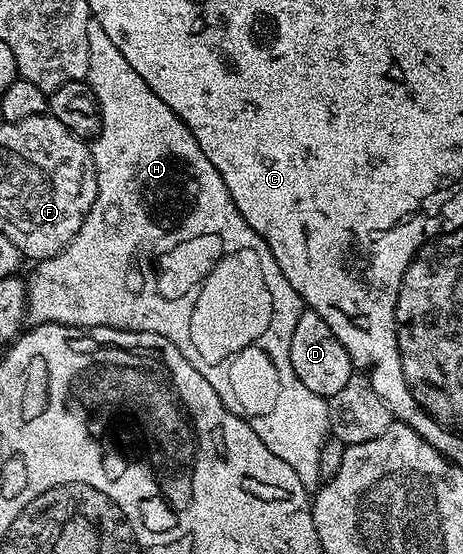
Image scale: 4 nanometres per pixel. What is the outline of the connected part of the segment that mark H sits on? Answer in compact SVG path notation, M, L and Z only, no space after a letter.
M93 19L88 23L88 59L88 83L100 103L102 112L102 129L92 142L98 194L78 234L55 257L39 261L33 266L34 270L26 281L27 318L34 325L71 325L77 329L91 329L103 325L113 329L131 329L137 333L164 335L164 339L171 341L182 352L184 359L188 359L188 363L192 363L192 367L196 367L196 371L200 371L200 375L204 375L204 379L212 383L212 391L220 395L224 407L244 419L248 427L252 427L252 431L260 435L260 443L264 443L264 447L268 447L272 455L284 459L284 463L288 463L288 467L296 471L300 483L304 483L308 491L317 490L322 481L320 453L330 433L330 416L327 398L312 395L312 391L308 391L308 387L304 387L304 383L296 379L296 371L292 371L292 331L296 331L296 319L300 319L304 308L301 295L294 290L292 283L288 283L288 279L284 279L284 271L280 271L268 243L264 243L264 239L246 225L244 215L240 215L236 203L232 203L232 195L228 195L228 187L224 187L224 179L220 179L220 171L216 171L216 167L208 163L208 155L200 151L200 143L196 143L192 131L188 131L184 122L150 90L148 83L144 83L144 79L140 79L140 75L132 71L132 63L128 63L124 55L120 55L116 43L108 39L104 27L100 27L100 23Z

